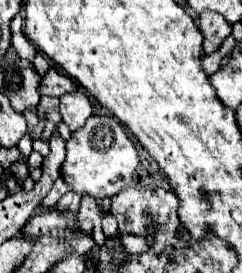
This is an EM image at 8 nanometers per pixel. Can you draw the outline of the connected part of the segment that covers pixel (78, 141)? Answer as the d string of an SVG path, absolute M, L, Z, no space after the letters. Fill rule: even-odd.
M93 115L87 119L85 127L77 129L77 133L73 133L67 141L67 157L61 165L61 179L71 191L81 193L81 197L91 195L93 199L105 199L131 185L137 165L139 155L127 129L111 115Z

